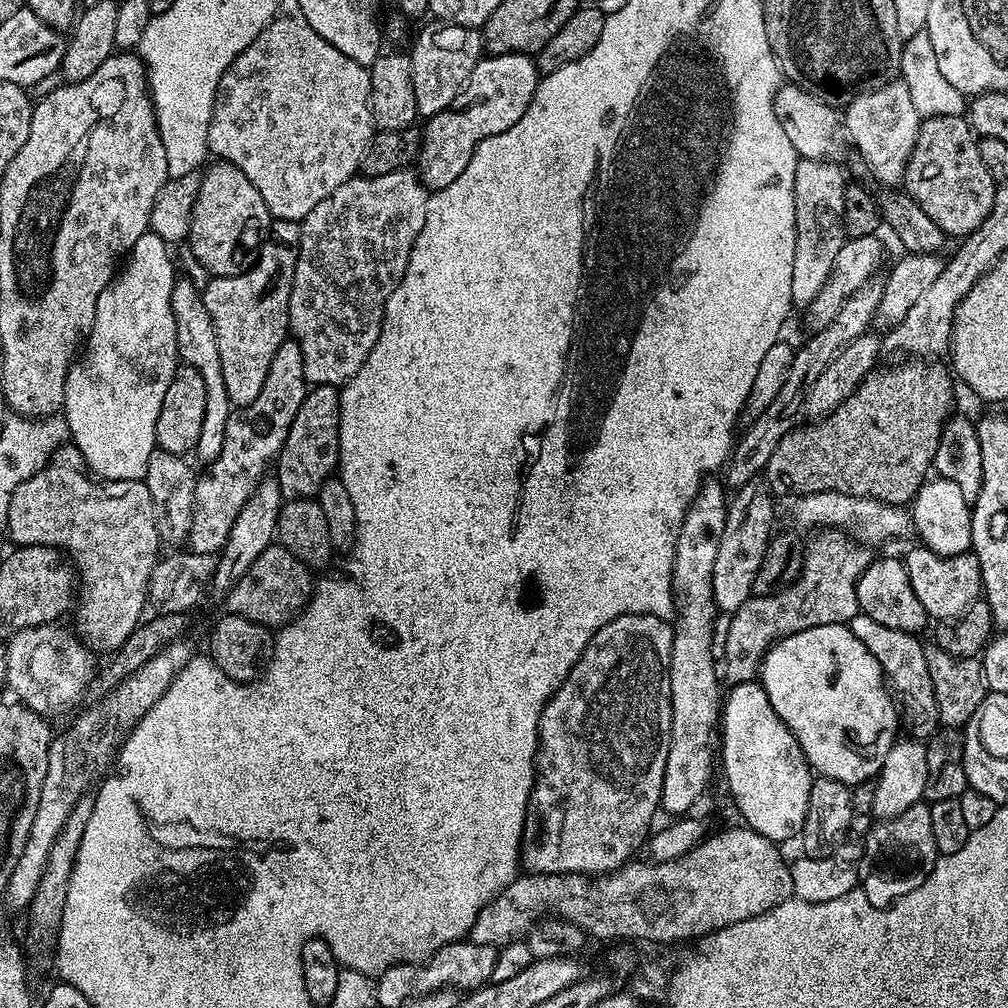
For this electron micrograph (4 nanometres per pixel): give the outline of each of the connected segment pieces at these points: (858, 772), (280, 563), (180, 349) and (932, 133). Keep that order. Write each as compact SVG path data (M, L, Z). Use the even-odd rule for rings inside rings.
M848 624L814 626L777 640L764 653L758 681L775 714L797 739L813 773L857 786L875 777L884 757L893 751L892 739L898 729L898 708L893 693L884 679L878 658L858 642Z
M277 542L262 550L262 554L258 554L258 558L254 558L254 562L241 572L244 573L228 592L227 611L268 629L283 628L308 605L312 596L314 576L311 576L310 568Z
M187 278L177 279L172 290L172 313L176 323L176 354L183 363L194 366L198 374L202 374L202 383L206 385L206 415L202 418L202 430L198 434L198 442L194 449L194 456L201 460L201 465L211 464L218 454L222 454L222 442L226 442L226 422L234 411L234 405L228 401L226 382L222 378L222 358L218 358L218 342L214 334L214 322L210 322L210 314L204 305L204 297L197 281Z
M930 116L921 123L912 157L904 171L902 188L909 198L922 206L934 226L944 231L945 237L965 238L978 230L994 206L997 187L997 181L992 179L990 170L986 170L982 162L978 137L964 116Z

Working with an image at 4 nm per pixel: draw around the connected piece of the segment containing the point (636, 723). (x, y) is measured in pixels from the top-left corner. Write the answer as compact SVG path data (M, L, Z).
M628 612L625 616L614 618L604 624L590 638L583 654L570 670L570 674L558 686L558 690L546 702L540 715L536 738L538 747L534 761L532 795L528 802L528 813L524 816L524 835L522 837L522 864L529 873L538 872L579 872L585 878L595 878L601 874L616 871L633 859L632 851L645 843L652 824L660 808L660 795L666 774L666 758L670 754L670 726L672 707L670 706L670 650L674 628L663 616L651 616L641 612Z

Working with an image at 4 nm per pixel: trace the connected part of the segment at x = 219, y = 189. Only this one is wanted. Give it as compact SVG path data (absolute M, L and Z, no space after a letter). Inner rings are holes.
M223 162L210 164L200 177L186 244L192 247L190 255L204 267L209 277L242 274L254 263L254 253L266 239L264 231L267 228L269 231L266 202L262 202L262 194L254 190L254 182L250 182L238 166Z

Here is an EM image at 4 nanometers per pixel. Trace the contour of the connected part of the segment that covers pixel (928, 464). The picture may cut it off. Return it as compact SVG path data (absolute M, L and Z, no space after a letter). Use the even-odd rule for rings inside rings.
M912 358L909 361L909 364L900 364L897 368L882 369L883 367L881 367L879 370L873 370L860 383L856 393L850 398L846 398L846 402L842 402L842 406L835 408L830 415L817 419L815 422L808 422L812 424L806 425L805 428L797 426L788 432L786 438L782 438L778 442L778 446L774 446L774 454L770 454L770 462L764 467L762 476L763 479L768 479L767 491L776 498L779 496L799 498L815 492L837 492L847 496L865 496L868 500L880 500L883 504L911 505L912 499L918 494L926 477L933 471L936 451L938 450L938 438L942 434L944 423L948 421L949 416L953 415L952 380L954 384L954 376L945 365L944 369L940 362L929 362L924 358Z

